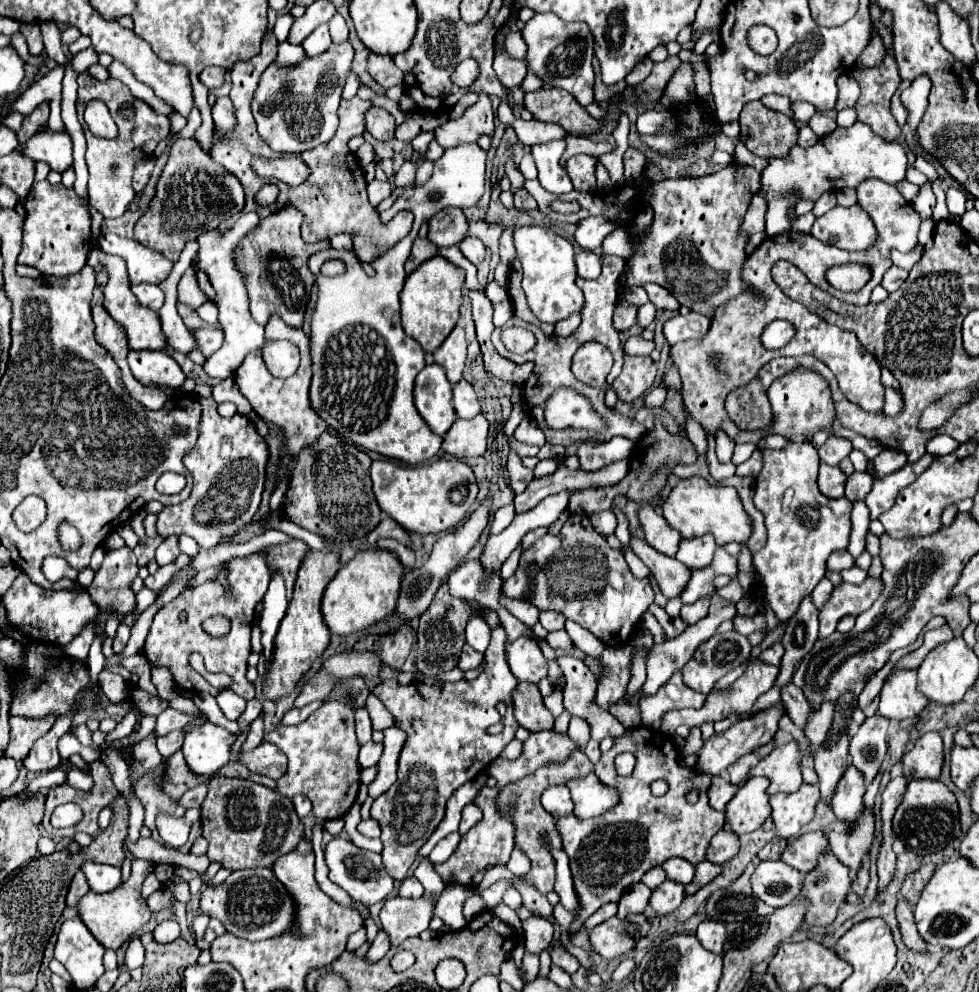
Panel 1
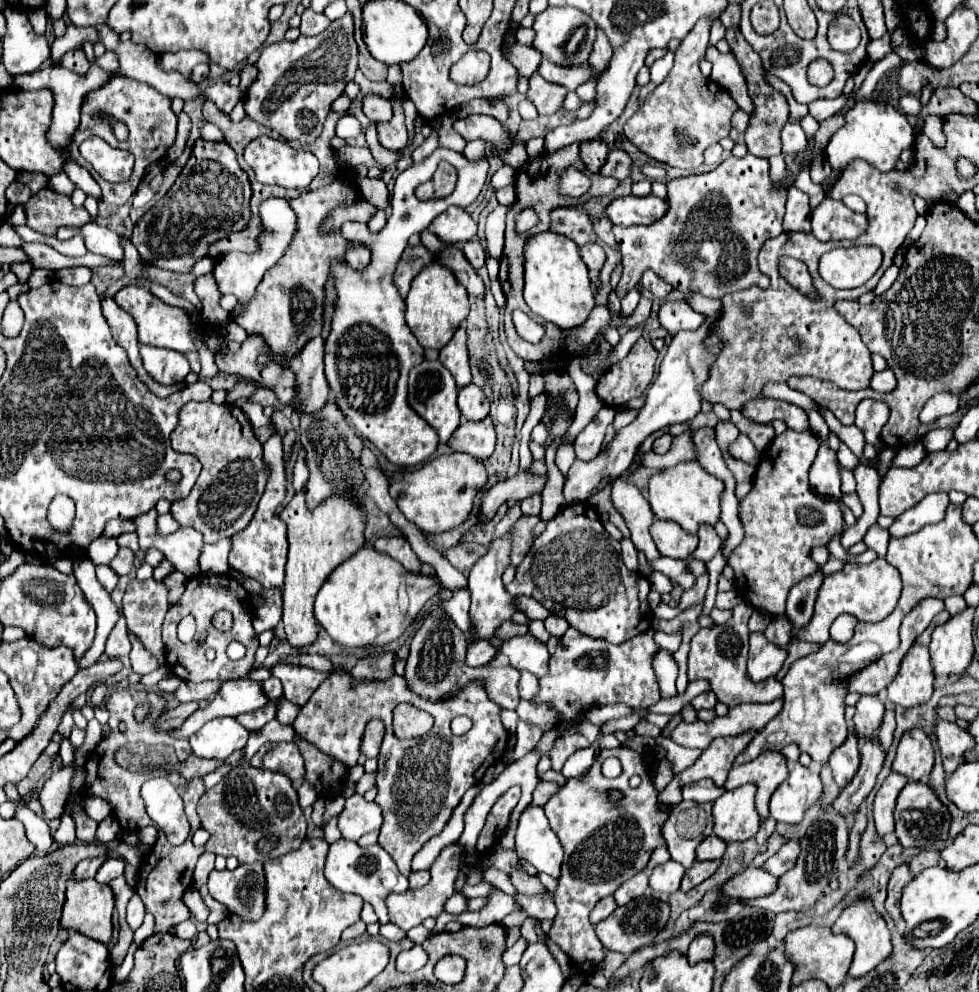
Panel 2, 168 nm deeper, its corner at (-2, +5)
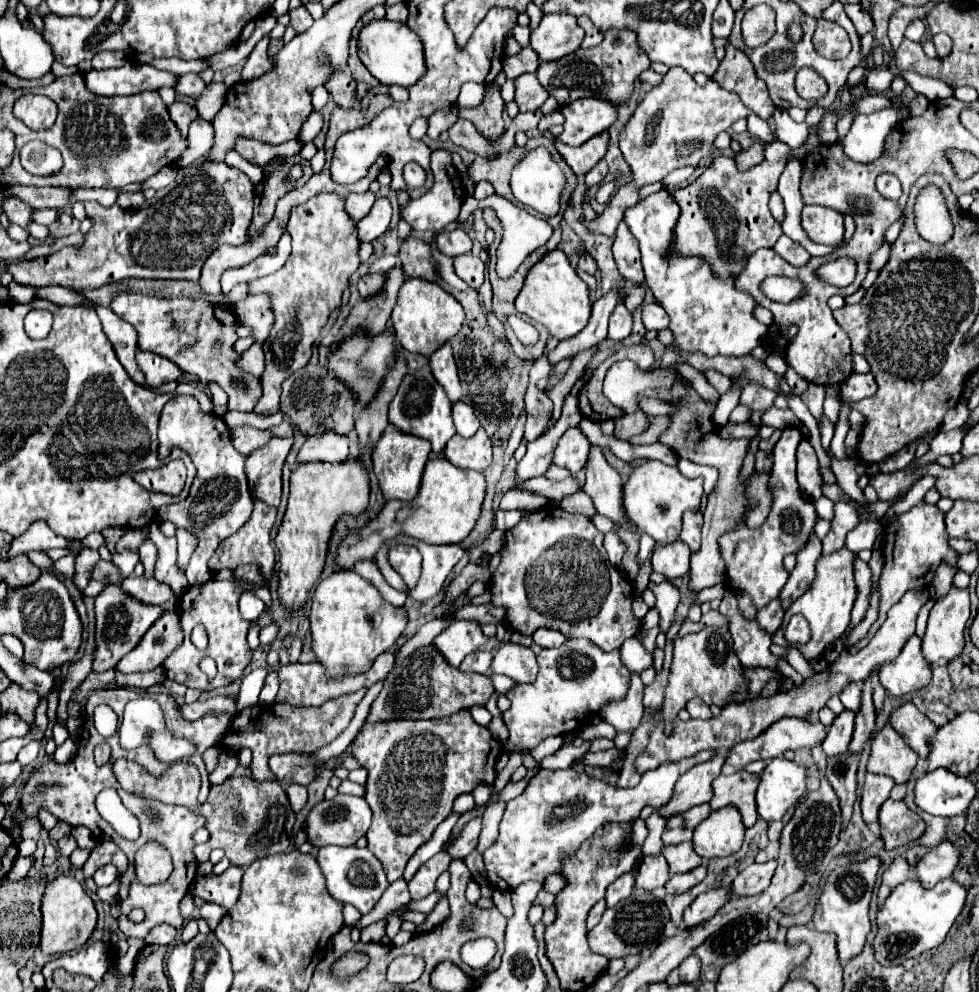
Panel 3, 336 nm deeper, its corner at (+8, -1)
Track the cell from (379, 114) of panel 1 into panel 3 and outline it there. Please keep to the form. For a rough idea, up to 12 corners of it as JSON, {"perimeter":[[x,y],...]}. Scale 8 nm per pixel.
{"perimeter":[[334,71],[324,87],[334,103],[350,107],[356,81],[350,71]]}

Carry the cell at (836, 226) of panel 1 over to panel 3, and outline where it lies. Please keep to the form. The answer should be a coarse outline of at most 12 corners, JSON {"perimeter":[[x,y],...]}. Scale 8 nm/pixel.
{"perimeter":[[822,205],[802,209],[814,243],[838,245],[844,217]]}

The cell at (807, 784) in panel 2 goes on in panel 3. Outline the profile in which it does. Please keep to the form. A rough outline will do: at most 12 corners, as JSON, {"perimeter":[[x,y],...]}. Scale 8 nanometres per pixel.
{"perimeter":[[772,759],[756,791],[758,815],[782,819],[806,789],[806,769]]}

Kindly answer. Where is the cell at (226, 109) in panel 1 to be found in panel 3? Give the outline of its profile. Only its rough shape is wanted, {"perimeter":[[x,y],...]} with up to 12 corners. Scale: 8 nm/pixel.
{"perimeter":[[196,73],[176,81],[174,91],[196,99],[204,83]]}

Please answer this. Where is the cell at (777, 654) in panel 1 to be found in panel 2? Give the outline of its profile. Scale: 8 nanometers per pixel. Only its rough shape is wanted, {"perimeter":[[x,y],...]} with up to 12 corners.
{"perimeter":[[782,615],[768,625],[764,637],[778,647],[790,641],[792,625]]}

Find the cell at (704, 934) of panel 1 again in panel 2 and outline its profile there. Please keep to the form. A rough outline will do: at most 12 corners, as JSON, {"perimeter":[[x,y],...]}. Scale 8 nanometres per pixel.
{"perimeter":[[696,935],[688,949],[690,965],[714,957],[714,937]]}

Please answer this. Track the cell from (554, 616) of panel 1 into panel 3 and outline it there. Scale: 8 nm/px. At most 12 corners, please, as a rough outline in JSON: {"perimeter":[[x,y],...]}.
{"perimeter":[[538,629],[532,639],[542,649],[560,647],[566,637],[556,629]]}

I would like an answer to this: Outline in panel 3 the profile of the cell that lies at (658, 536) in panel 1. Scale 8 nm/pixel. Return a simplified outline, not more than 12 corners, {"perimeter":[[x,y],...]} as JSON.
{"perimeter":[[682,541],[654,547],[652,567],[670,581],[690,569]]}

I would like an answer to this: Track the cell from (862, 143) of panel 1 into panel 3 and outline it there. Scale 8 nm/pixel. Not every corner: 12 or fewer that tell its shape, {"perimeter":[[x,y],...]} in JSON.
{"perimeter":[[902,103],[860,113],[842,139],[858,163],[880,157]]}

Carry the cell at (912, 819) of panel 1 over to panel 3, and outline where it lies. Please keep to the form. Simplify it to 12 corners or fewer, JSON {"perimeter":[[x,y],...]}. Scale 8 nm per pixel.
{"perimeter":[[884,801],[880,829],[886,849],[908,845],[924,821],[904,801]]}

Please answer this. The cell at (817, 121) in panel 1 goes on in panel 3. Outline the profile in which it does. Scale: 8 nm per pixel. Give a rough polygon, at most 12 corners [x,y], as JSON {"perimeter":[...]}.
{"perimeter":[[774,111],[776,137],[790,149],[808,139],[808,125],[794,123],[788,111]]}

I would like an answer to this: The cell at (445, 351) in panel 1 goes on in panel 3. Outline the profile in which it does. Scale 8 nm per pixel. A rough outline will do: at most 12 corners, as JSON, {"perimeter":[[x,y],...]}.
{"perimeter":[[450,343],[442,345],[428,365],[448,399],[462,397]]}

